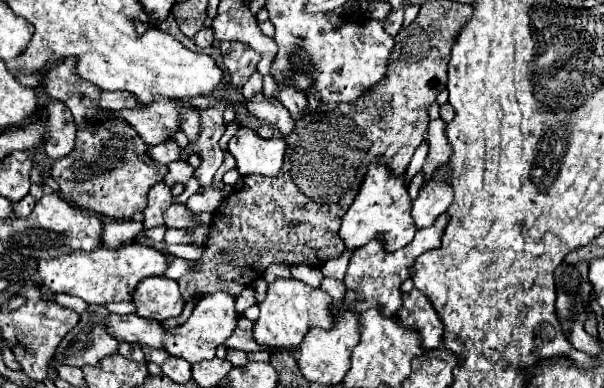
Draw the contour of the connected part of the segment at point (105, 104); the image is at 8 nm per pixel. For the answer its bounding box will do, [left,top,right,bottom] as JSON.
[98,92,140,110]

